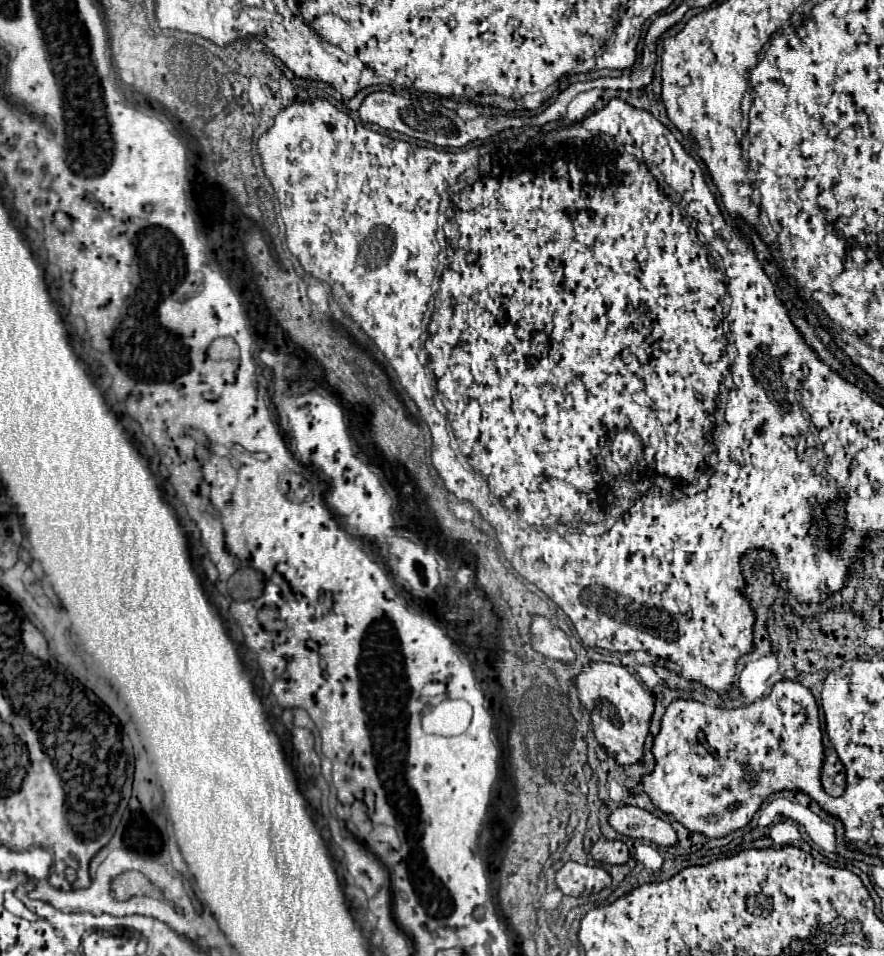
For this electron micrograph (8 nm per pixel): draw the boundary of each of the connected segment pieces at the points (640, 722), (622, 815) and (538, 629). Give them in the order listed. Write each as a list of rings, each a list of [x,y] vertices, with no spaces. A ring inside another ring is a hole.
[[[590,663],[576,677],[580,701],[590,709],[594,735],[618,765],[634,765],[644,759],[644,741],[650,733],[650,721],[654,713],[654,697],[626,671],[622,665]]]
[[[630,805],[618,807],[610,815],[610,825],[626,837],[648,839],[650,843],[664,845],[664,847],[678,845],[676,831],[672,829],[670,823],[666,823],[660,817],[652,815],[650,811],[644,811],[638,807],[630,807]]]
[[[534,617],[530,635],[532,635],[532,647],[544,657],[562,661],[566,665],[576,661],[576,653],[570,645],[568,635],[562,629],[554,627],[546,617]]]

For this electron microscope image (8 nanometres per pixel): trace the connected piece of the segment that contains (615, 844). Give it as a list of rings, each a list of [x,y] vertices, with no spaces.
[[[608,839],[596,841],[590,855],[594,861],[610,865],[624,865],[630,859],[630,851],[622,841],[608,841]]]

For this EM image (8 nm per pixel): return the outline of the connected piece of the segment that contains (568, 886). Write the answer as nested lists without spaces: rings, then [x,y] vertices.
[[[568,861],[556,873],[556,885],[564,895],[580,897],[610,887],[612,879],[602,867],[590,867],[590,865],[580,865],[580,863]]]

